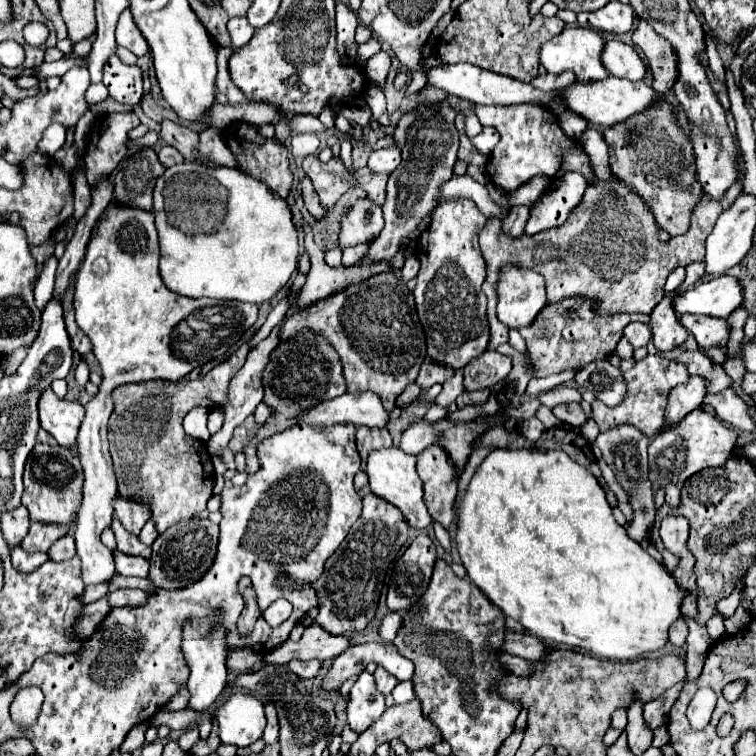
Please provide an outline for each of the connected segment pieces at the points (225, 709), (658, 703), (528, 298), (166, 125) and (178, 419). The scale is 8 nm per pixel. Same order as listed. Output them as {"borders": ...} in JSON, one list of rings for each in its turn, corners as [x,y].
{"borders":[[[[234,692],[216,710],[216,718],[220,724],[222,744],[250,746],[262,738],[266,728],[264,704],[248,692]]],[[[680,682],[680,684],[674,684],[674,686],[672,686],[670,690],[666,690],[660,698],[644,704],[644,714],[642,714],[642,716],[644,716],[644,720],[646,720],[646,724],[649,727],[651,724],[651,730],[655,730],[666,724],[666,714],[670,712],[672,704],[676,702],[680,690],[682,690],[682,682]]],[[[504,264],[498,298],[498,320],[516,330],[530,326],[548,304],[544,278],[520,264]]],[[[172,120],[160,122],[160,136],[166,144],[178,148],[186,160],[196,160],[196,144],[198,144],[198,132],[194,132],[188,126],[180,126]]],[[[242,344],[226,362],[194,382],[152,380],[124,384],[112,392],[114,412],[108,422],[108,440],[118,496],[146,502],[150,508],[150,520],[156,524],[158,534],[184,518],[198,516],[206,510],[206,502],[212,498],[212,460],[204,442],[184,432],[182,420],[194,406],[214,408],[226,404],[228,382],[246,362],[248,350],[248,344]]]]}

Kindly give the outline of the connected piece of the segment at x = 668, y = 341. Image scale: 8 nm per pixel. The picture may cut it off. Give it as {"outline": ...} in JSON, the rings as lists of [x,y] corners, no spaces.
{"outline":[[[664,296],[662,302],[656,304],[656,308],[650,314],[650,326],[652,326],[652,342],[660,352],[672,350],[676,346],[680,346],[686,336],[688,330],[680,324],[676,312],[674,312],[674,304],[672,298]]]}

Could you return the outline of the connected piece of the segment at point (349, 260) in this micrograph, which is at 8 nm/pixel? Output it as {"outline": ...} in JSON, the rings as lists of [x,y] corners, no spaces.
{"outline":[[[372,242],[358,244],[358,246],[354,246],[354,248],[346,248],[346,250],[344,250],[344,266],[352,266],[356,260],[360,260],[360,258],[368,252],[370,244],[372,244]]]}

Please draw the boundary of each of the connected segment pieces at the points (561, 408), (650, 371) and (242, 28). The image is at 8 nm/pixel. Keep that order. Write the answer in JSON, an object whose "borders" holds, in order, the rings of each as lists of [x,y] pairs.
{"borders":[[[[578,402],[558,404],[556,408],[552,408],[552,412],[554,412],[554,416],[556,416],[558,420],[562,420],[562,422],[566,422],[566,424],[570,424],[570,426],[576,426],[576,428],[586,422],[586,416],[584,416],[584,412],[582,412],[582,408],[580,408]]],[[[648,354],[644,360],[638,360],[636,366],[626,372],[624,378],[626,378],[628,390],[626,390],[622,404],[618,404],[616,408],[610,408],[610,406],[602,404],[600,400],[594,400],[592,418],[598,424],[600,432],[606,432],[606,430],[610,430],[614,426],[622,426],[622,424],[632,424],[644,436],[654,438],[664,426],[664,408],[666,408],[668,392],[672,388],[676,388],[678,384],[684,384],[690,378],[688,368],[678,360],[666,360],[658,354]]],[[[232,18],[228,22],[228,30],[234,40],[234,48],[242,48],[244,44],[248,44],[248,40],[254,34],[254,28],[246,22],[246,18]]]]}

